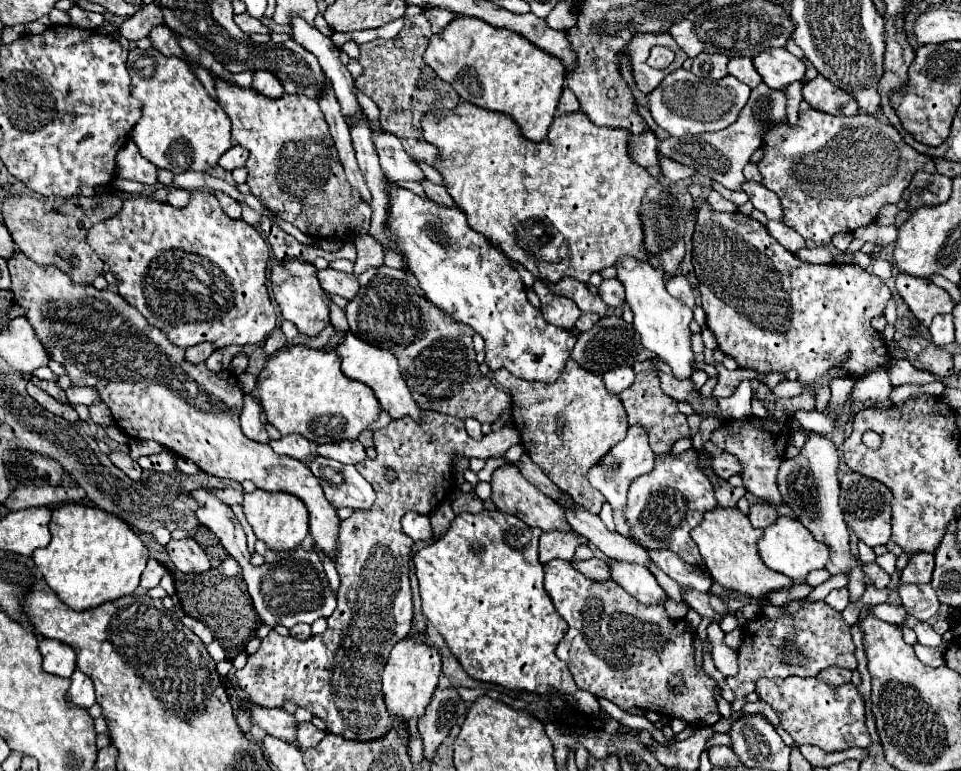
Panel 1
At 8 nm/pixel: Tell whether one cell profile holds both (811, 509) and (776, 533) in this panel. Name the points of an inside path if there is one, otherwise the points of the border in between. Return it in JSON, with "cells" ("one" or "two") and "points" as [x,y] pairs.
{"cells":"two","points":[[795,518],[809,530],[817,542],[822,542],[829,549],[829,561],[825,564],[825,569]]}

